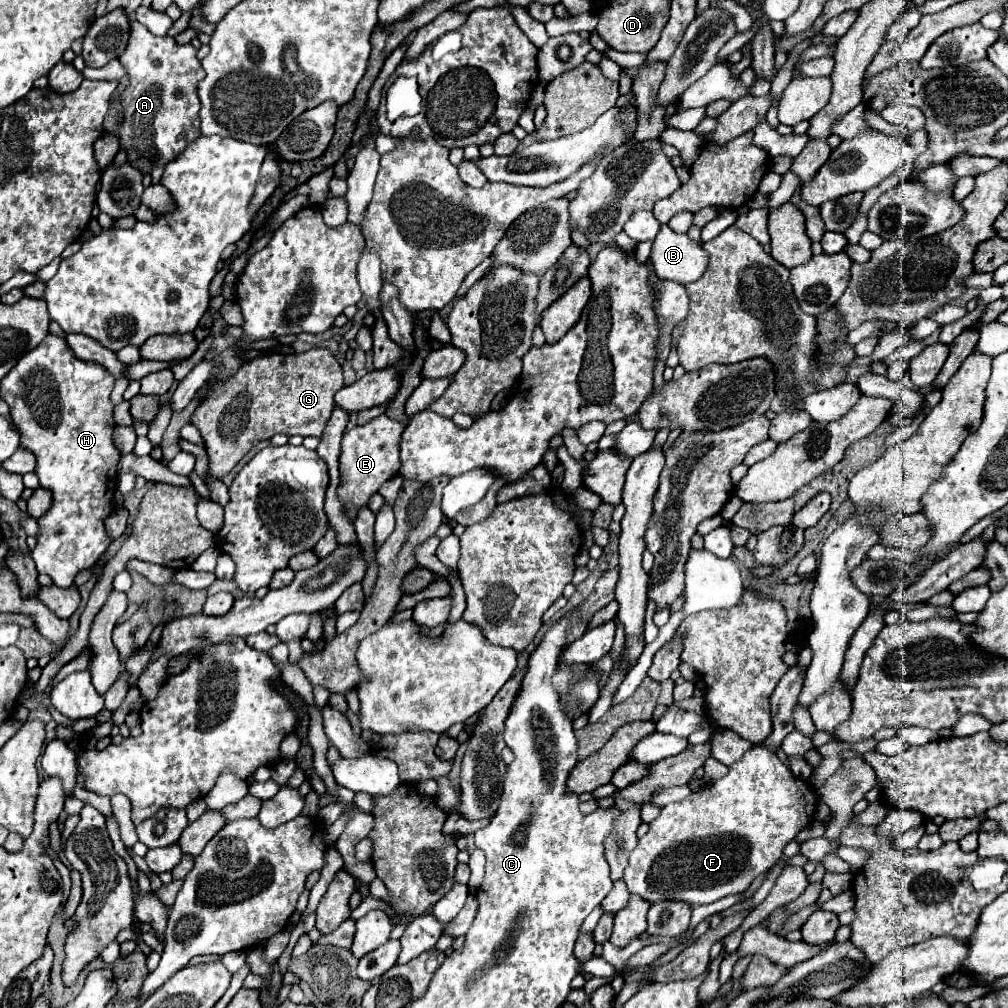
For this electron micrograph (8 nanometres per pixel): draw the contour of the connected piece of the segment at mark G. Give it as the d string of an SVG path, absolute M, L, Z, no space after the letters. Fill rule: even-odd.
M323 347L309 349L305 353L291 353L291 355L277 353L277 355L265 355L265 357L255 357L251 361L245 361L227 381L215 383L211 387L211 391L205 395L201 405L193 411L189 421L199 429L205 441L205 451L209 455L207 475L217 481L223 479L249 453L251 447L271 439L277 433L321 437L331 417L331 411L335 407L333 395L341 387L343 387L341 365L331 355L331 351Z

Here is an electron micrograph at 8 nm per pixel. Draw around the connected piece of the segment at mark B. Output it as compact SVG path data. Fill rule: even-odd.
M661 225L661 231L653 241L651 261L659 279L687 285L705 273L709 255L701 241L693 241L689 235L675 233L667 225Z

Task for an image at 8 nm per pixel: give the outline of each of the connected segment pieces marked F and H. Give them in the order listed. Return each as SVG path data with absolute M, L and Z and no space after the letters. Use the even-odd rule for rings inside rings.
M755 747L733 763L721 781L709 783L687 799L663 807L661 815L649 823L649 831L631 851L623 881L629 893L649 903L685 901L691 905L705 905L741 893L757 875L771 869L783 855L785 845L813 821L817 803L817 793L811 785L795 777L775 753L765 747Z
M47 335L35 349L25 353L17 365L1 379L1 399L7 401L11 409L11 423L21 437L21 449L35 455L35 473L39 485L53 493L53 503L45 515L37 519L39 533L37 545L31 557L39 573L53 579L57 587L71 587L79 571L91 569L97 559L105 553L111 539L105 531L105 519L115 509L115 485L117 485L117 465L121 453L113 445L113 403L109 399L115 377L93 361L77 359L75 353L65 345L63 337Z

